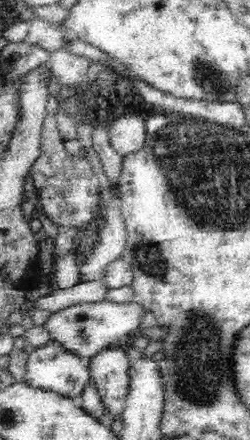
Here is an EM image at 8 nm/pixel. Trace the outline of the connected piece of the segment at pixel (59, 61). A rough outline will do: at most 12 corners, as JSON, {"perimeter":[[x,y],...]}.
{"perimeter":[[67,48],[50,53],[49,70],[59,85],[85,80],[91,59]]}

